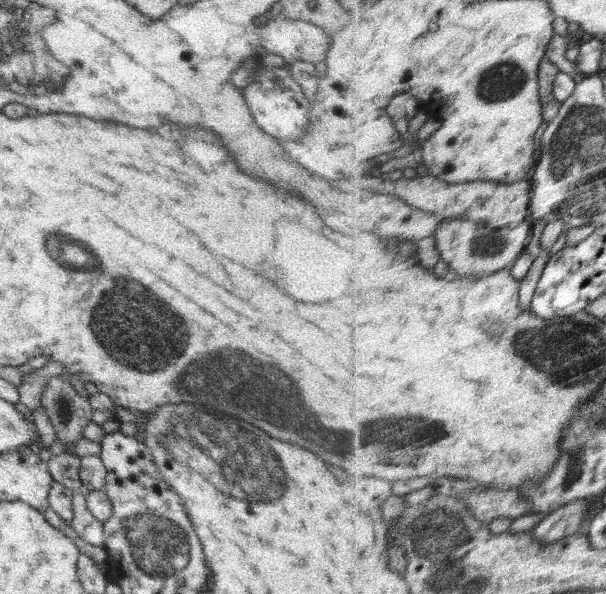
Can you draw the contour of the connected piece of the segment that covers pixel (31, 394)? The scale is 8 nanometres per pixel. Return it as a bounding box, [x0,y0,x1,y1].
[17,361,67,412]

